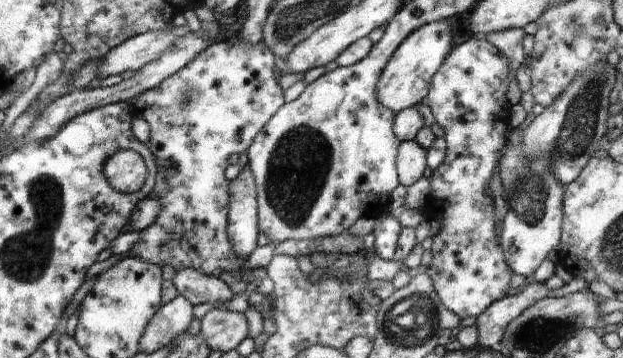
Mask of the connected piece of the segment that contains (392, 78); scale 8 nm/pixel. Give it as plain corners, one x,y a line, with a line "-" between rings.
448,20
434,21
427,23
426,26
415,30
409,37
402,42
395,54
387,63
386,69
383,71
382,77
378,84
379,103
387,109
391,109
393,113
399,113
401,109
407,109
417,106
423,101
430,91
429,85
433,85
433,75
437,74
446,61
445,57
450,55
453,47
453,33
451,33
451,25

